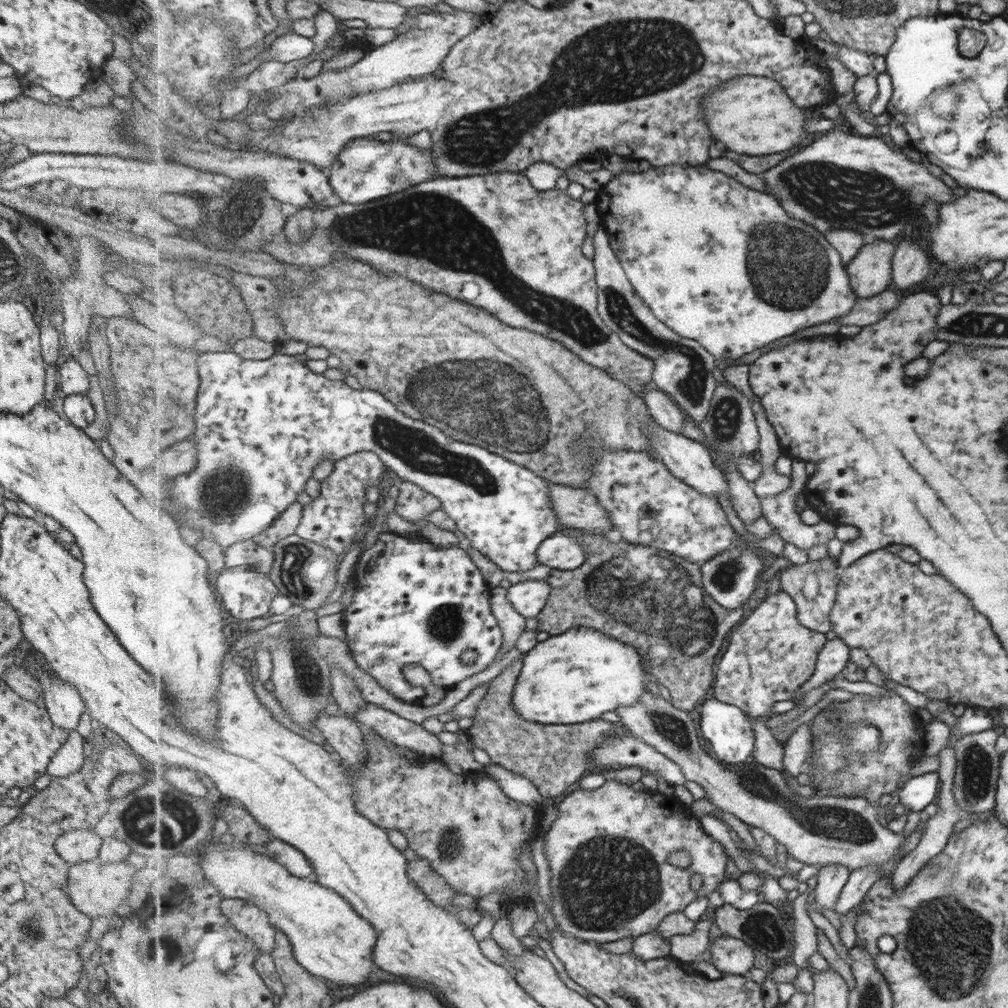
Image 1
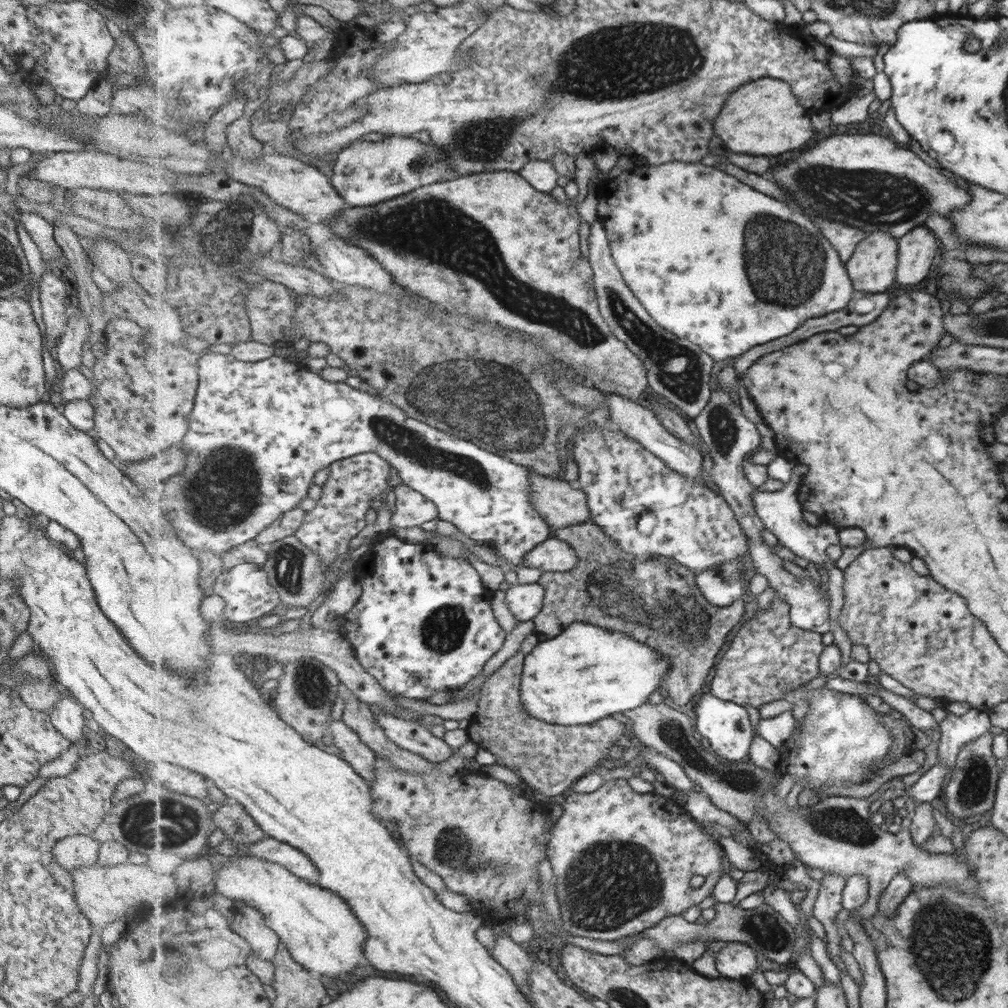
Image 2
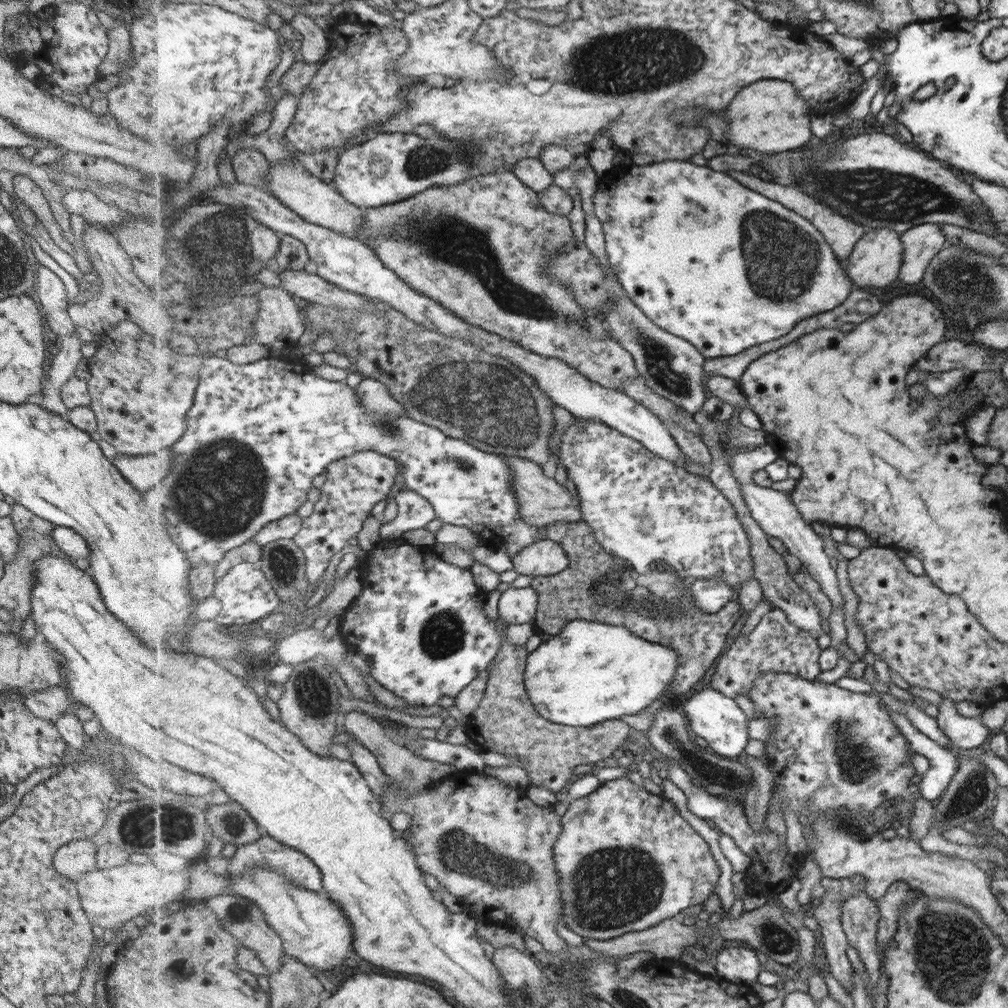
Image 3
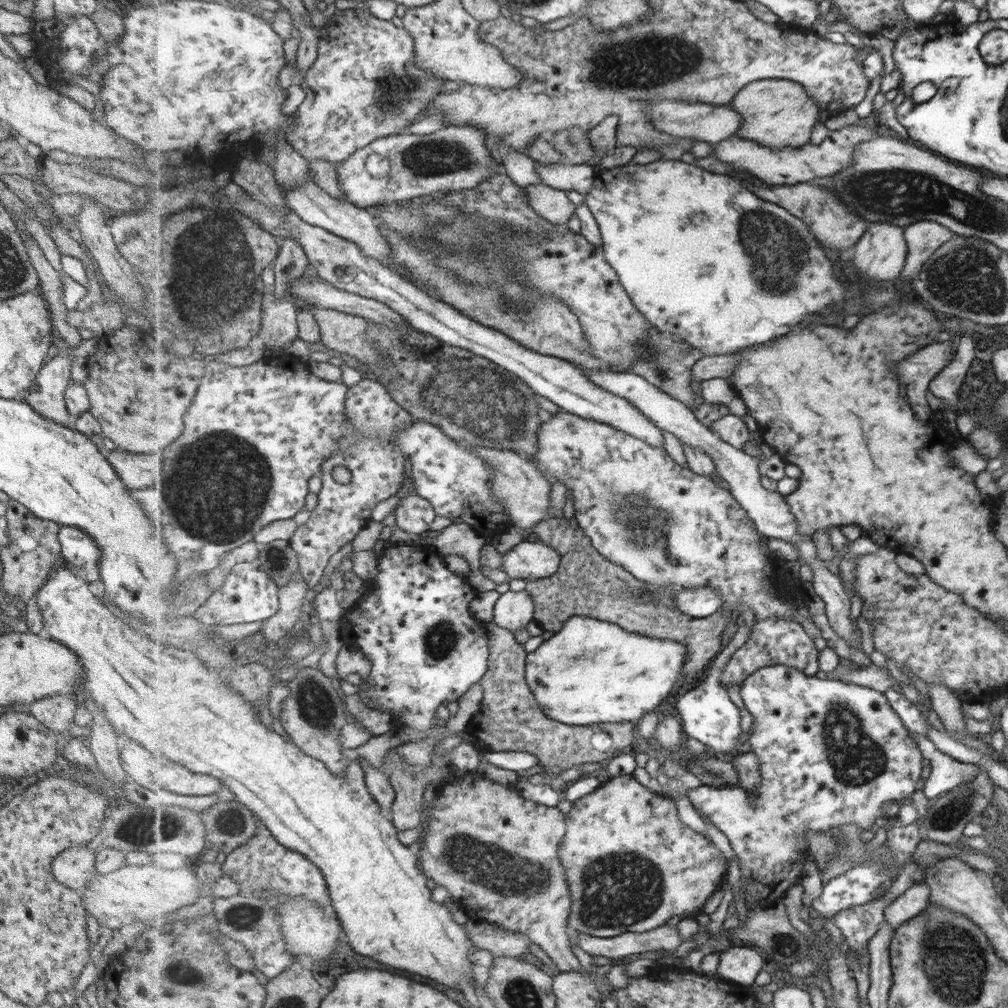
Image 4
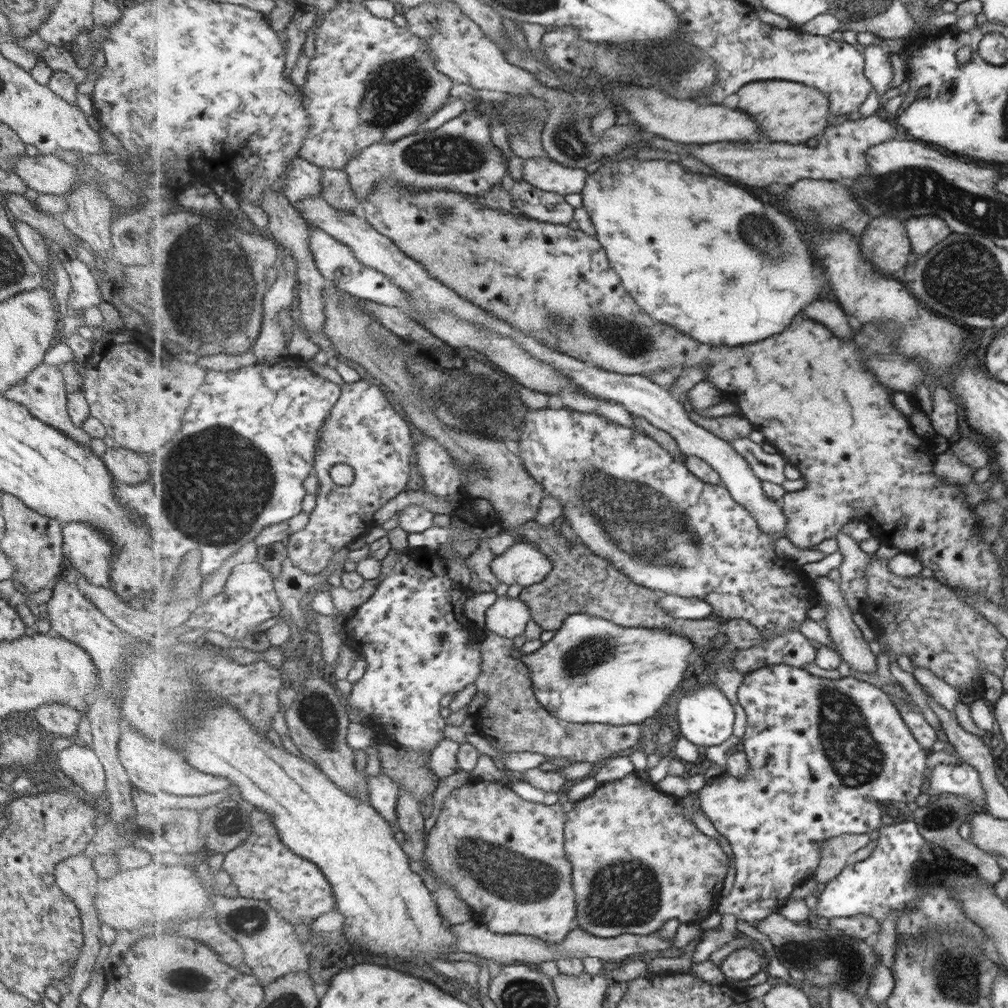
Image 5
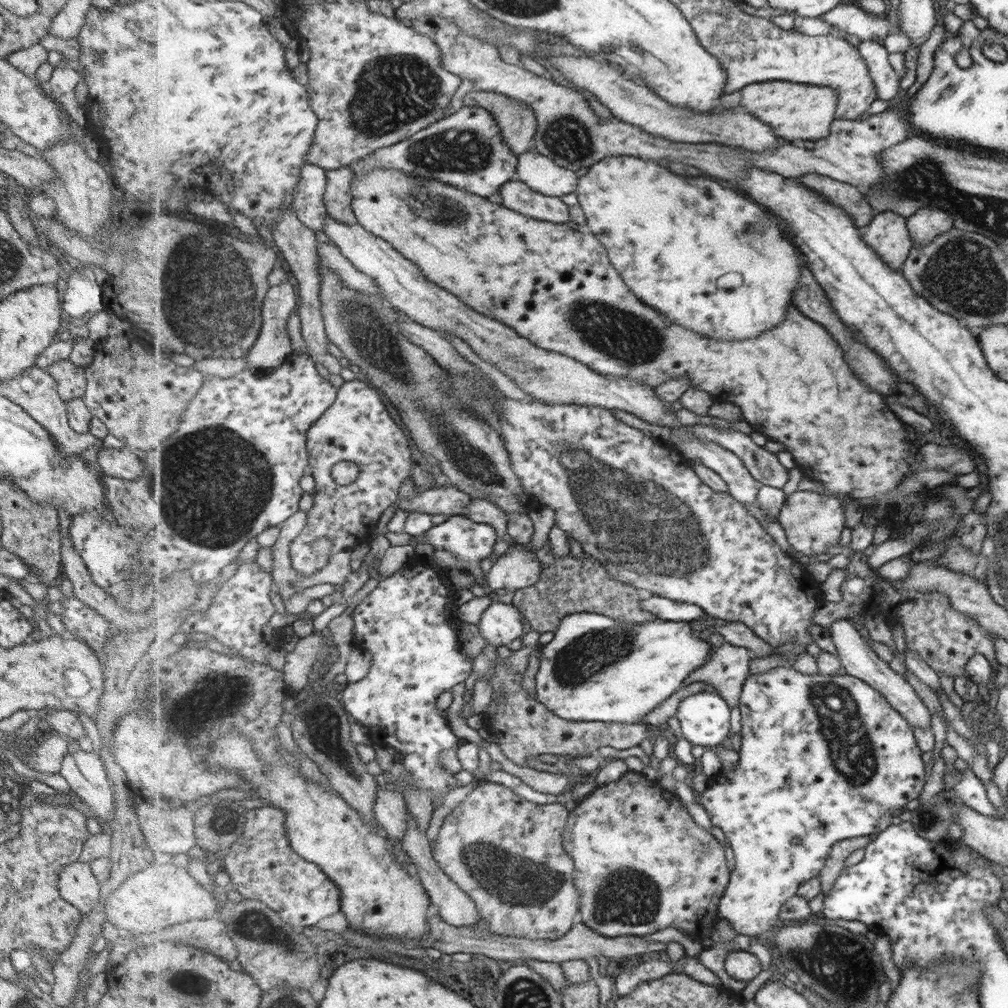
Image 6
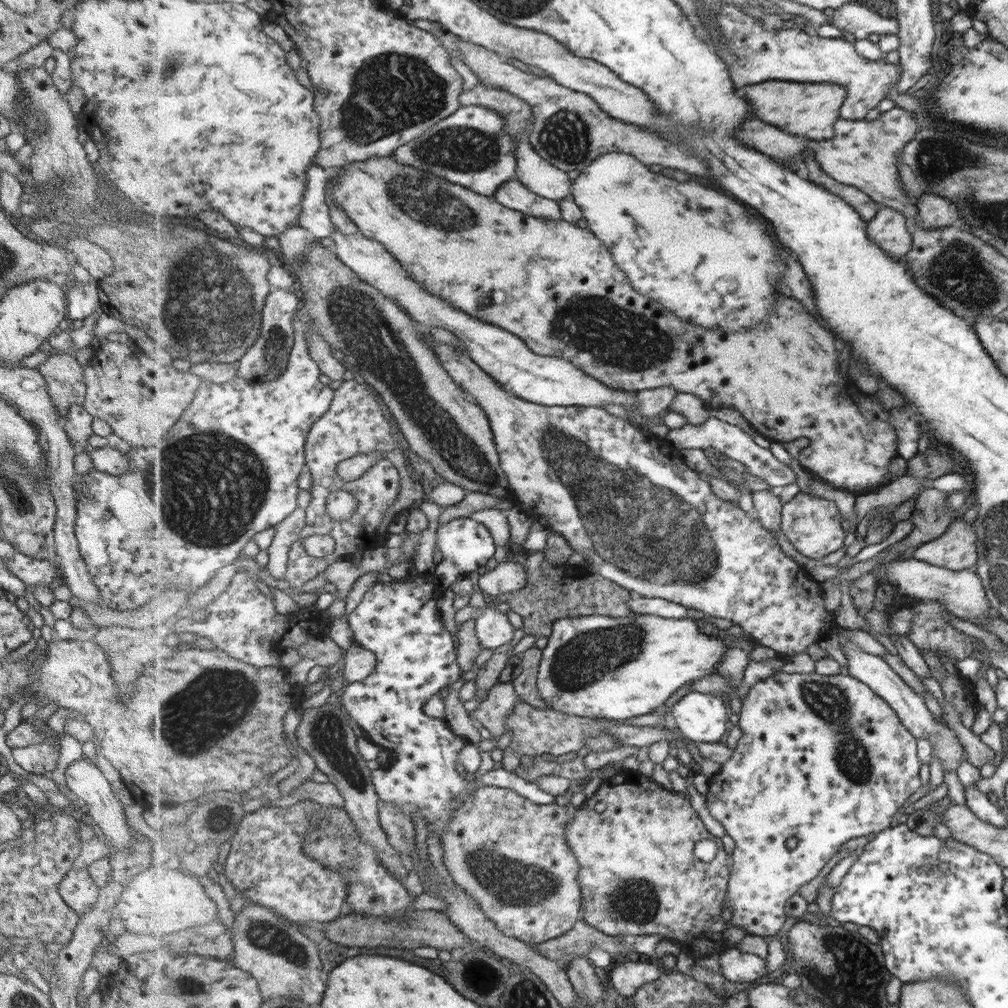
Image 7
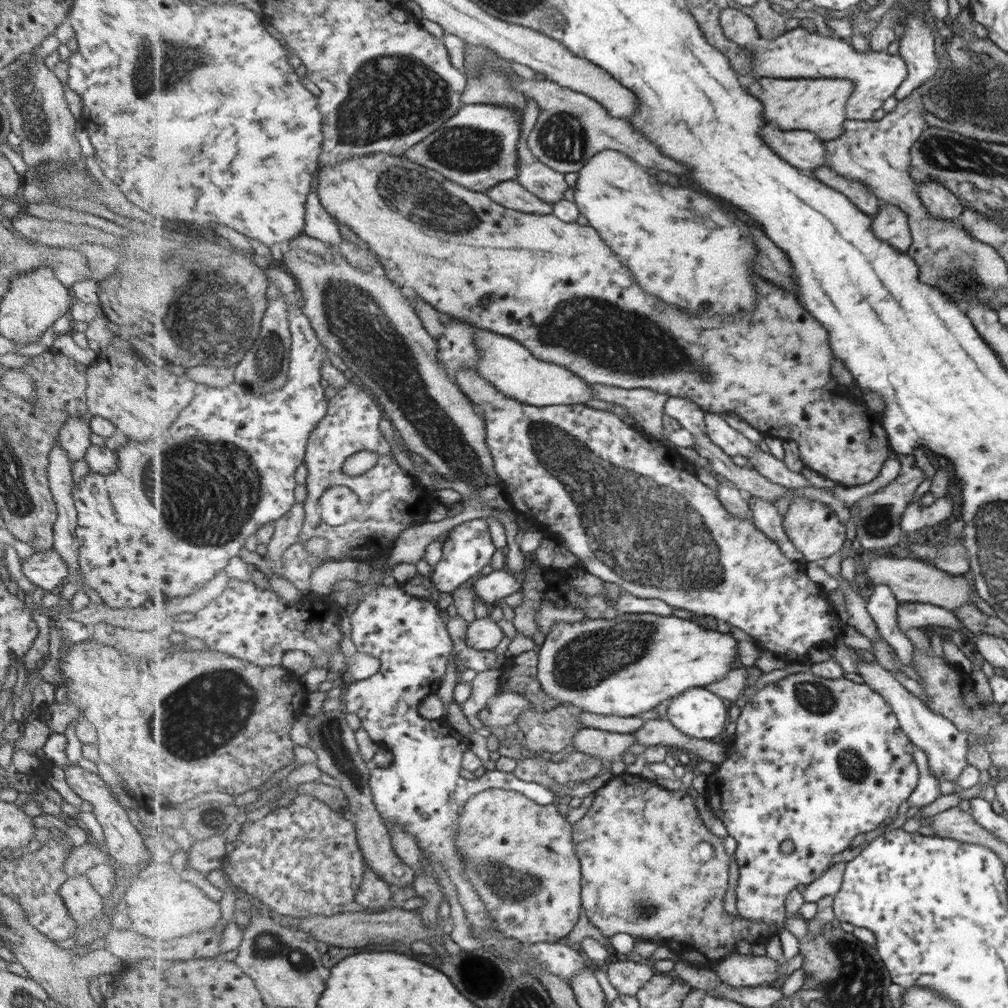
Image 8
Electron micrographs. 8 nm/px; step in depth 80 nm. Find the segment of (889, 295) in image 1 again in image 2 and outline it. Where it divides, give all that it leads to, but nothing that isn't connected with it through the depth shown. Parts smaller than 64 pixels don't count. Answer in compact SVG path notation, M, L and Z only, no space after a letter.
M855 292L852 295L851 300L849 300L847 306L845 308L841 308L841 310L837 310L837 312L831 312L829 314L825 314L825 316L821 316L821 318L813 318L811 320L807 320L801 328L795 330L791 334L787 336L782 336L778 338L778 340L773 340L772 342L766 343L765 345L757 346L756 349L749 350L747 354L744 354L742 357L737 357L733 360L728 360L729 363L733 363L733 368L735 368L738 376L742 376L748 371L748 368L751 368L751 365L754 365L757 360L763 358L763 356L772 354L773 352L784 350L789 346L794 346L803 340L807 340L811 338L813 335L816 335L820 332L829 332L829 331L837 331L837 329L853 325L855 327L861 327L869 324L869 322L873 322L885 308L887 308L887 304L889 304L889 298L887 294L883 293L863 293L863 292Z

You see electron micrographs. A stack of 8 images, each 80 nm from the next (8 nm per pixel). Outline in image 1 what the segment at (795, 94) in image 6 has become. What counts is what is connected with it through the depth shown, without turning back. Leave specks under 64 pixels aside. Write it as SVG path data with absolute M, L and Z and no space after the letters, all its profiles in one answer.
M758 76L733 78L733 81L717 87L710 92L706 113L714 138L727 144L727 149L749 156L791 150L801 140L805 140L808 134L805 124L810 119L779 82Z

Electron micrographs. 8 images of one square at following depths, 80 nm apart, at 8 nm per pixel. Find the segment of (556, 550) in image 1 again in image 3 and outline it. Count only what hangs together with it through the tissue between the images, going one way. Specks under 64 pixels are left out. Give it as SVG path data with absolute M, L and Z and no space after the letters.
M545 538L526 546L511 562L517 574L534 577L561 573L571 564L567 551L558 542Z

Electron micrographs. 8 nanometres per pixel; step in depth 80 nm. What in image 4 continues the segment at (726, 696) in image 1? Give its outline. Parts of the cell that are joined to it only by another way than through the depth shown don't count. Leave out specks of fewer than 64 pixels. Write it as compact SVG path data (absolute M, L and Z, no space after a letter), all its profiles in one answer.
M768 618L755 622L749 640L736 650L727 666L723 669L722 682L728 690L731 685L742 686L744 680L756 670L775 665L787 665L798 668L807 676L818 673L817 646L813 636L803 628L800 622L784 618Z

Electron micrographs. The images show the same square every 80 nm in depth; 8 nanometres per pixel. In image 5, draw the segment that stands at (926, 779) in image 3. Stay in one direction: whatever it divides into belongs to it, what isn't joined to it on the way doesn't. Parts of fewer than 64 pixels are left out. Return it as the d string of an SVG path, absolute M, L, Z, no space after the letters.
M939 763L931 772L927 794L929 797L959 795L975 804L975 809L985 809L984 791L980 786L979 773L967 763L950 764Z

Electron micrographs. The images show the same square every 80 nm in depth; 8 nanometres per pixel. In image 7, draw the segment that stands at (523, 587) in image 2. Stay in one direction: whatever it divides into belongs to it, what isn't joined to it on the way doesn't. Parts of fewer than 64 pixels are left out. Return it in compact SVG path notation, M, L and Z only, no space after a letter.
M489 604L483 613L475 618L475 631L481 648L498 649L500 646L511 642L515 638L515 628L509 622L509 616L505 612L499 612L495 604Z

